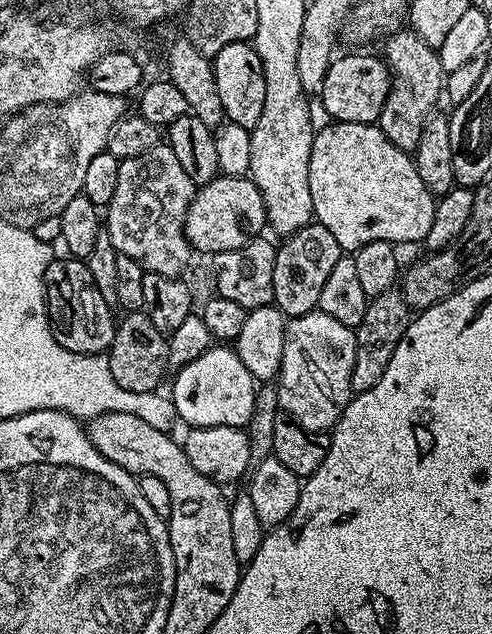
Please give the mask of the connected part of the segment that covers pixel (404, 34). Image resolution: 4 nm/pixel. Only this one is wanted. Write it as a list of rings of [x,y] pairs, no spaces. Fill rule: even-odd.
[[[401,28],[395,33],[387,35],[382,43],[384,43],[382,57],[388,64],[389,72],[392,73],[392,87],[386,96],[386,102],[382,104],[382,112],[380,113],[378,125],[380,131],[390,140],[390,144],[412,152],[415,151],[416,145],[421,139],[423,126],[427,124],[429,118],[437,109],[436,101],[442,98],[446,71],[442,68],[442,60],[439,53],[437,53],[433,46],[423,42],[413,30]]]

